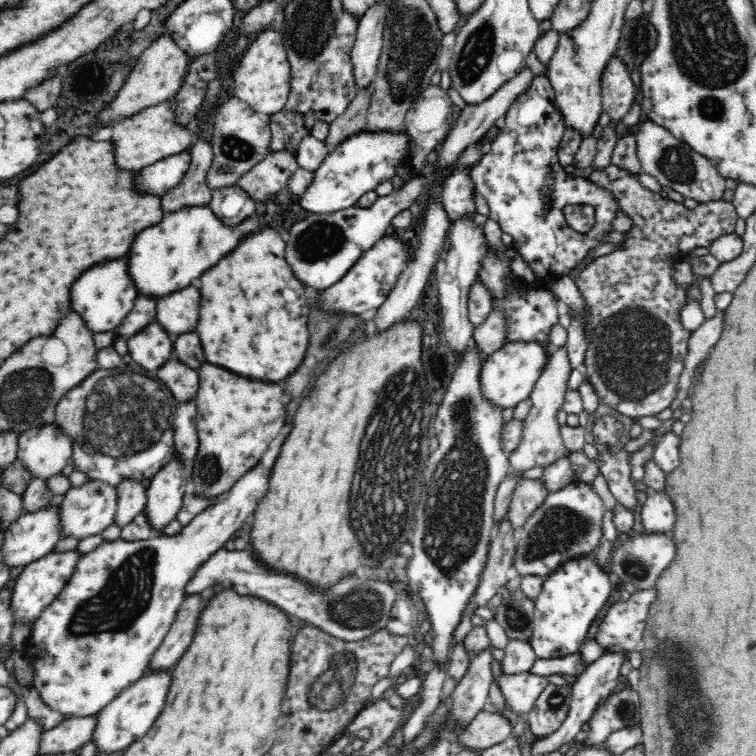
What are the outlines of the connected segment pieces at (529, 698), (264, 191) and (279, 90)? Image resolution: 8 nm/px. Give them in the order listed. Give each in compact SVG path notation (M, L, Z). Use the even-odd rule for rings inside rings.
M529 672L513 675L501 675L500 690L508 707L521 715L526 715L536 704L542 692L550 684L548 676L538 676Z
M278 152L266 156L238 179L237 185L261 208L287 186L292 173L299 167L296 153Z
M267 29L256 34L254 42L237 60L231 70L234 81L234 94L246 105L267 118L284 109L290 95L291 72L290 63L286 59L285 48L282 45L282 35Z

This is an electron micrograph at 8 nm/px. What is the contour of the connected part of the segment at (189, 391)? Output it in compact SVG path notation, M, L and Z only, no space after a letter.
M174 357L165 364L156 372L156 376L170 389L174 399L178 404L194 401L198 390L198 372L190 370Z

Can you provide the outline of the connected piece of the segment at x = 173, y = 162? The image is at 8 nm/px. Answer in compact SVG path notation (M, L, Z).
M190 150L176 153L137 171L136 184L143 192L162 196L170 188L180 184L190 168Z

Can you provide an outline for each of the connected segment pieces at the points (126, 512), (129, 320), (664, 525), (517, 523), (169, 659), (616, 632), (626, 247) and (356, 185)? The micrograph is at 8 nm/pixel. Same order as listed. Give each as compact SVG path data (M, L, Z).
M124 479L117 486L116 526L124 528L132 519L139 515L146 506L147 483L132 479Z
M137 296L132 310L126 315L120 326L117 326L115 338L124 338L128 342L135 334L138 334L145 326L155 321L156 299Z
M665 492L649 493L641 510L644 533L670 534L675 525L676 515L672 501Z
M522 478L510 498L507 518L512 529L524 526L526 519L546 500L546 489L542 481Z
M196 593L188 595L184 604L178 609L176 620L166 634L166 638L154 652L149 662L149 672L170 672L182 658L194 639L198 620L202 612L202 600Z
M637 590L628 602L618 601L608 605L606 615L598 625L594 641L603 648L602 654L624 653L640 649L645 633L645 624L657 593L652 590Z
M614 165L599 171L594 169L588 181L610 192L618 210L632 219L632 227L624 232L624 240L616 244L615 249L586 264L573 278L578 291L582 293L584 308L573 310L567 304L566 308L571 320L574 317L580 319L587 342L583 361L584 381L595 390L599 402L610 406L615 412L631 419L656 417L670 407L678 394L678 382L691 335L691 331L681 323L681 310L687 298L684 287L672 279L672 258L674 254L686 253L686 250L693 250L696 246L709 247L722 235L734 233L739 217L733 204L724 199L700 203L694 209L688 209L679 198L662 198L659 192L654 193L642 186L637 175Z
M364 133L350 135L345 142L328 155L315 170L310 186L296 199L302 209L310 214L332 214L354 207L364 194L395 177L400 158L409 150L406 133Z

